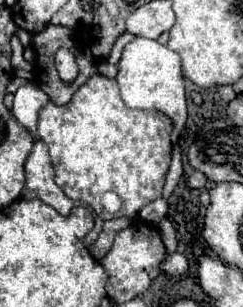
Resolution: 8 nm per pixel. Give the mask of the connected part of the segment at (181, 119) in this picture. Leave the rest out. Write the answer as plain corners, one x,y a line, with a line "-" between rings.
135,38
123,50
119,60
119,76
117,76
121,96
129,108
139,110
157,110
173,120
174,128
170,134
172,146
185,127
187,120
187,102
185,102
185,78
181,70
181,58
177,52
149,38

